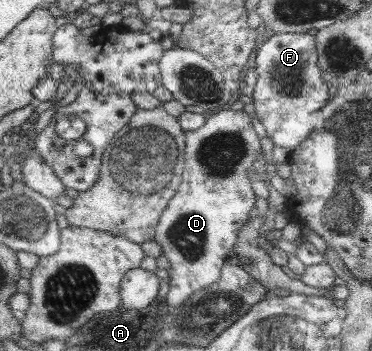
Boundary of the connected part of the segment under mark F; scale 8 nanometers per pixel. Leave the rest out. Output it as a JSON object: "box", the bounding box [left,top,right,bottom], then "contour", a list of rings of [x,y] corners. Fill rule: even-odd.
{"box":[252,33,329,150],"contour":[[[281,33],[266,36],[254,62],[258,73],[252,98],[258,119],[274,145],[294,150],[314,131],[315,112],[323,109],[329,97],[329,84],[319,65],[318,38],[308,33]]]}

